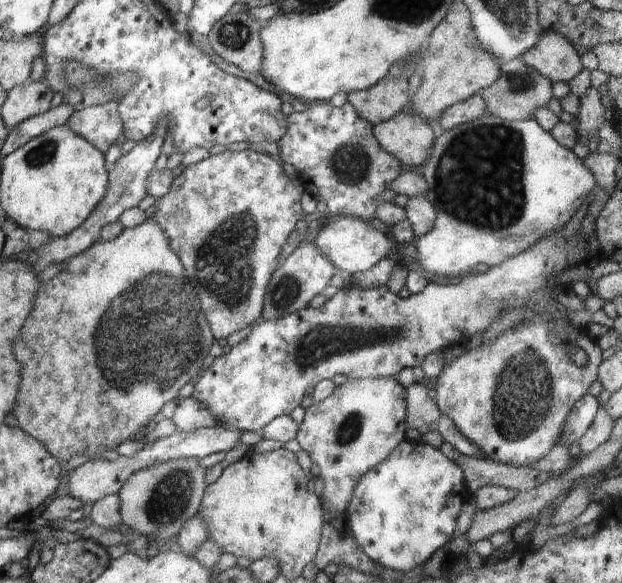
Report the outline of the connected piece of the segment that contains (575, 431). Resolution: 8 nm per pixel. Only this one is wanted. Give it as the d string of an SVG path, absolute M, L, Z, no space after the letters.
M588 392L581 397L570 410L565 424L563 425L562 437L558 444L570 444L579 440L586 430L592 425L598 408L600 407L597 397Z

